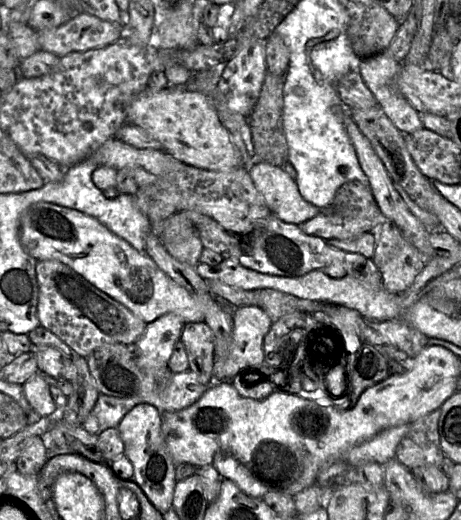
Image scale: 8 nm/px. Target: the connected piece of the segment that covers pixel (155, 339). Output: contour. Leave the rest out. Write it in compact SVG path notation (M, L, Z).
M167 313L148 323L143 335L135 343L138 350L137 364L144 368L168 366L185 325L181 317L174 313Z

